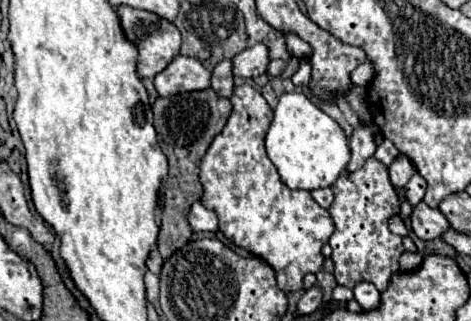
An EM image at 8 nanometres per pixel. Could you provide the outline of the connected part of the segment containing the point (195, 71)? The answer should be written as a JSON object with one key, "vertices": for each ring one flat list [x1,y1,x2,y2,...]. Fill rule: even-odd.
{"vertices":[[177,55,161,73,155,75,153,83,161,97,171,97,177,93,207,89,209,79,211,71,205,69,197,59]]}

